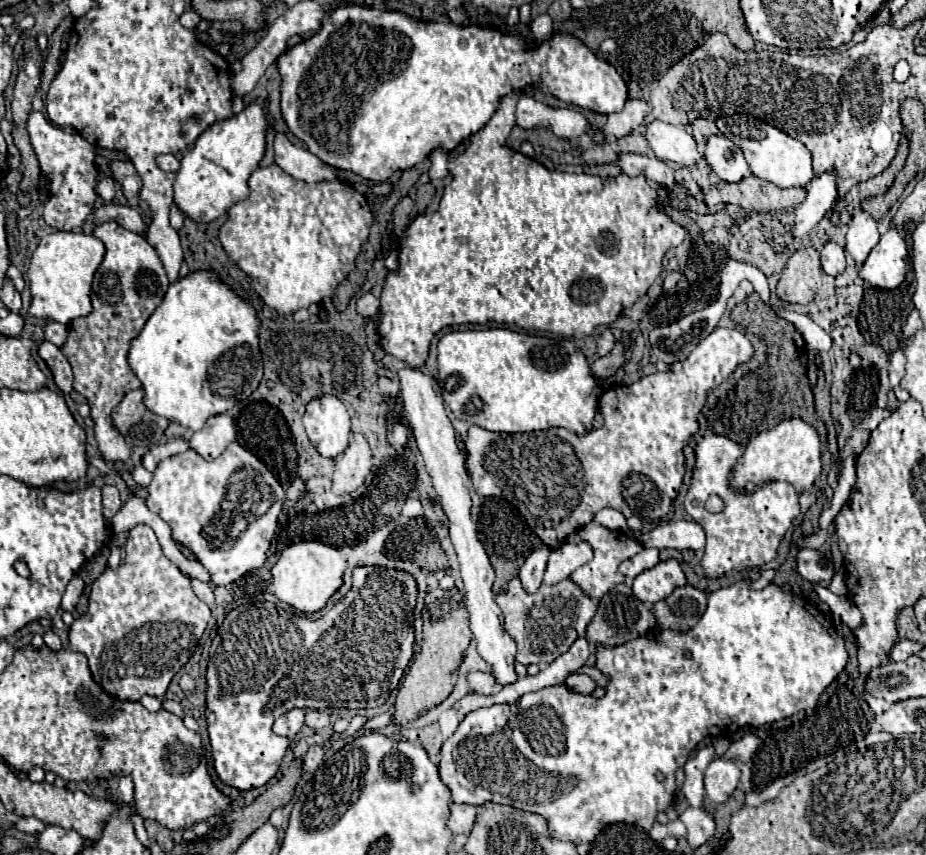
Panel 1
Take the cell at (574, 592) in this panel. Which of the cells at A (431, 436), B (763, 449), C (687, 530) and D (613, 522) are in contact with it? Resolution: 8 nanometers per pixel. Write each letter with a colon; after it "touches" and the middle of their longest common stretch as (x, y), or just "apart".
A: touches (504, 628)
B: apart
C: apart
D: apart

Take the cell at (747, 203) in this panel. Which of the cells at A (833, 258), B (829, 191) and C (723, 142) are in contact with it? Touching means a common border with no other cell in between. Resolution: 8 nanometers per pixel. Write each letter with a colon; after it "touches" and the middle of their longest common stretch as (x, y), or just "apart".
A: apart
B: touches (802, 200)
C: touches (734, 181)

